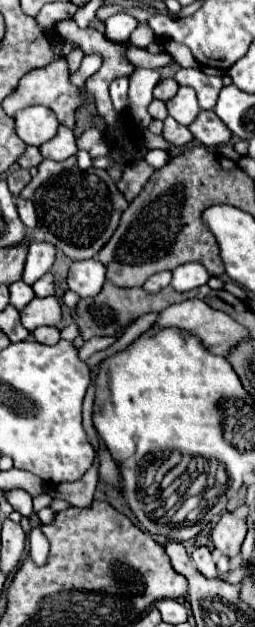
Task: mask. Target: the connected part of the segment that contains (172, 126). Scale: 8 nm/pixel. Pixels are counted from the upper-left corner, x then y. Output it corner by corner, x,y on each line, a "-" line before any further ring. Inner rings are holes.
168,116
164,120
164,130
162,130
162,136
166,138
166,142
174,144
174,146
188,146
192,142
192,134
186,126
180,126
172,116

